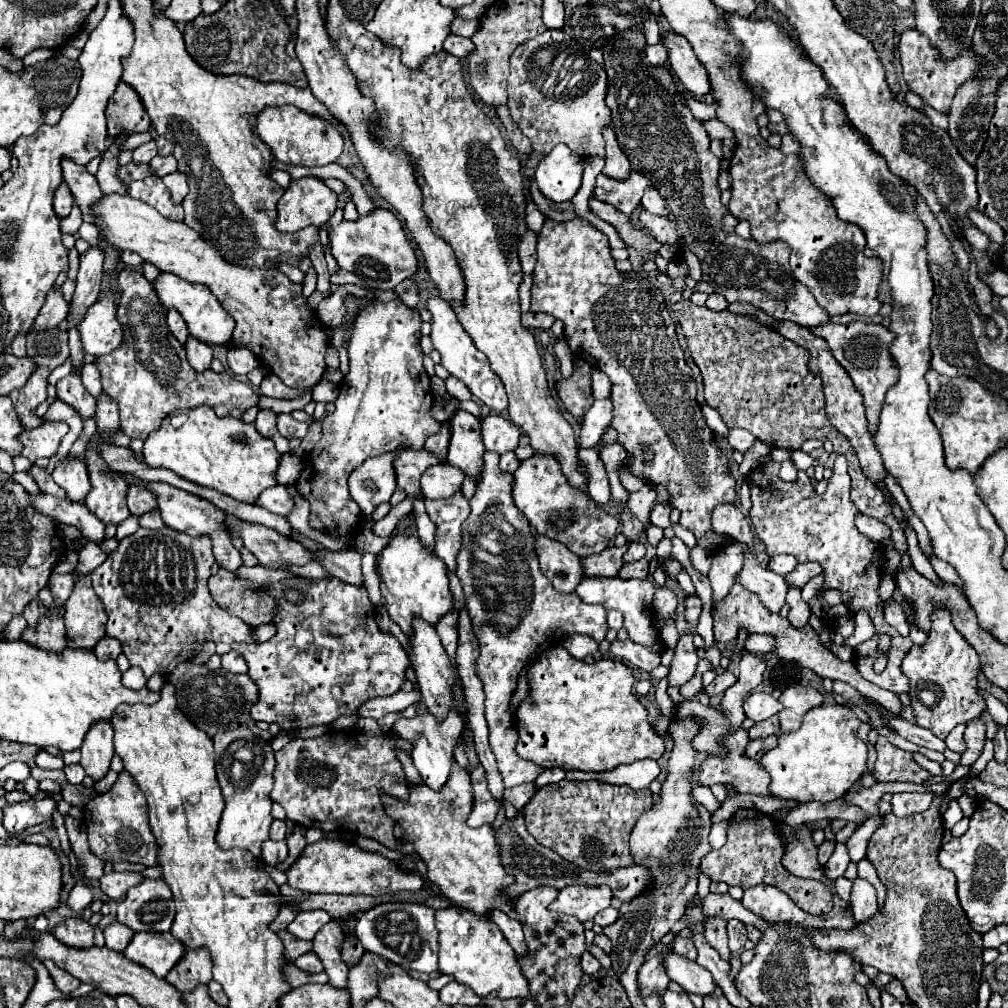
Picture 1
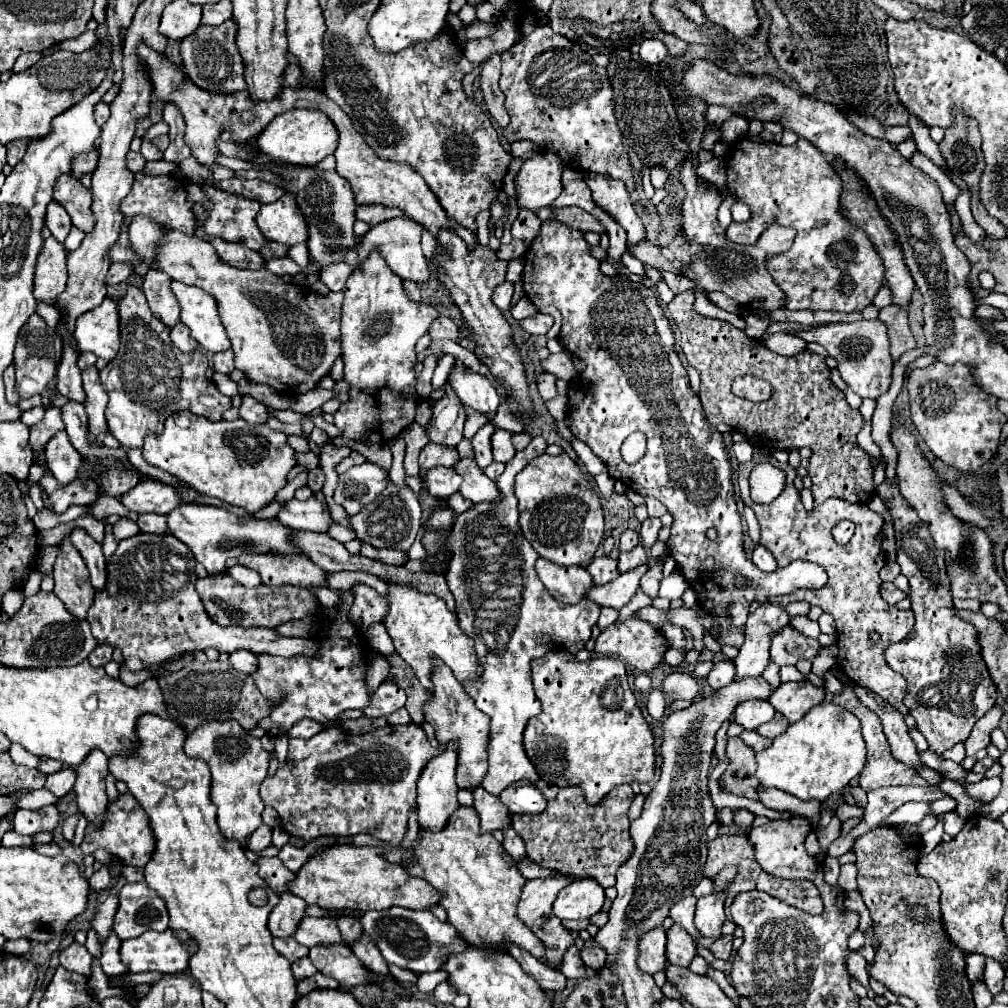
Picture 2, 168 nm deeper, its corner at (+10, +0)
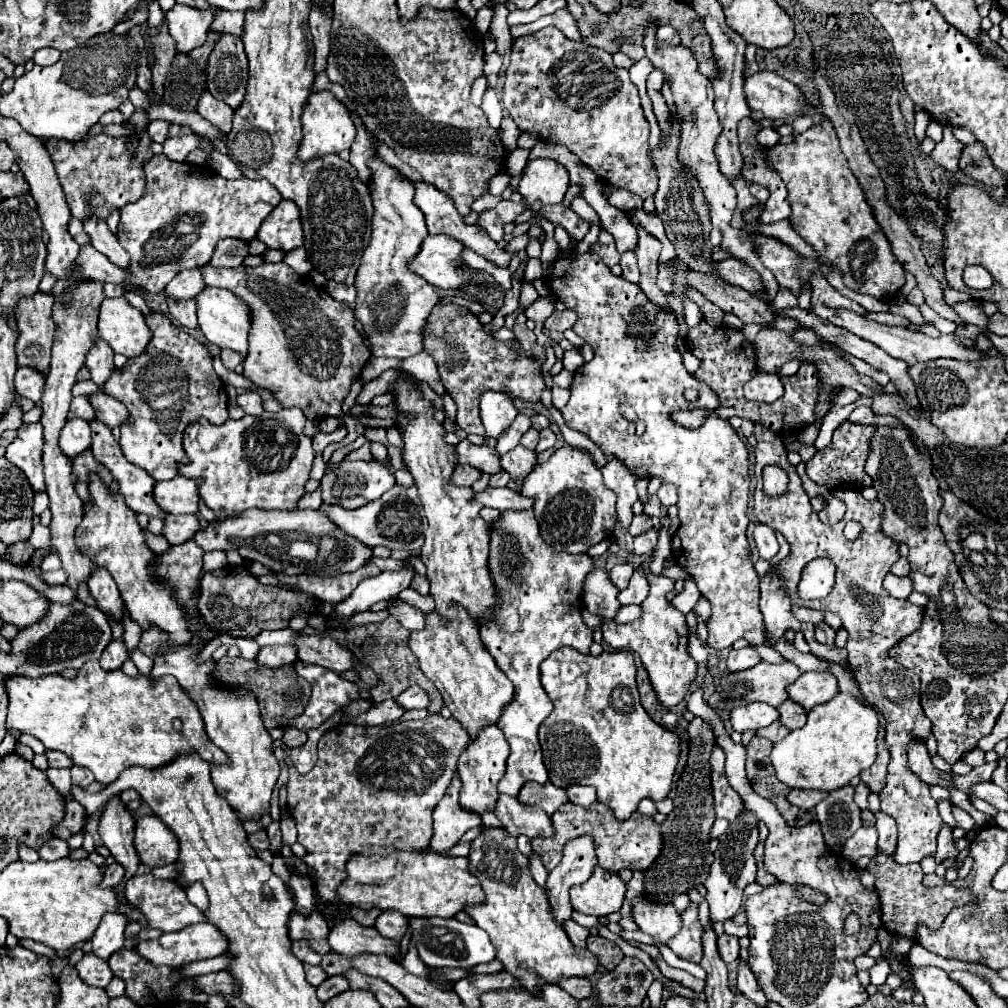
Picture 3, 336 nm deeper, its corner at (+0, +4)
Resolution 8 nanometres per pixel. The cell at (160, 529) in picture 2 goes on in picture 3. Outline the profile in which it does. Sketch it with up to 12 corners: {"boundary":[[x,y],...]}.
{"boundary":[[197,516],[165,518],[163,536],[169,544],[193,540],[199,532]]}

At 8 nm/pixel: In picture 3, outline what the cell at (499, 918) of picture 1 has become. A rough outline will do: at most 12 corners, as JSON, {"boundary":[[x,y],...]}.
{"boundary":[[563,978],[559,986],[575,1000],[593,996],[589,978]]}

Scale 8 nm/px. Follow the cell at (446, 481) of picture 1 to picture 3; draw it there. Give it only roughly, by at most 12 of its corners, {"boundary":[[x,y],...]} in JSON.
{"boundary":[[457,466],[451,482],[471,486],[481,478],[475,466]]}

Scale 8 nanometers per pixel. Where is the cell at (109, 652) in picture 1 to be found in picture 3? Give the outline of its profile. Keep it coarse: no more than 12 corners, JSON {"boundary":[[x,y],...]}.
{"boundary":[[113,640],[99,662],[103,670],[119,670],[129,654],[123,640]]}

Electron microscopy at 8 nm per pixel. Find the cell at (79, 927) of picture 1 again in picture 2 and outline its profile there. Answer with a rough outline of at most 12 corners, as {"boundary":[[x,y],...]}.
{"boundary":[[77,942],[59,952],[61,966],[91,974],[93,956]]}

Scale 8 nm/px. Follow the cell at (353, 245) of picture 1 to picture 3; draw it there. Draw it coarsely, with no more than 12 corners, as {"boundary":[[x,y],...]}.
{"boundary":[[427,236],[411,270],[435,288],[475,284],[461,272],[463,244],[451,236]]}

